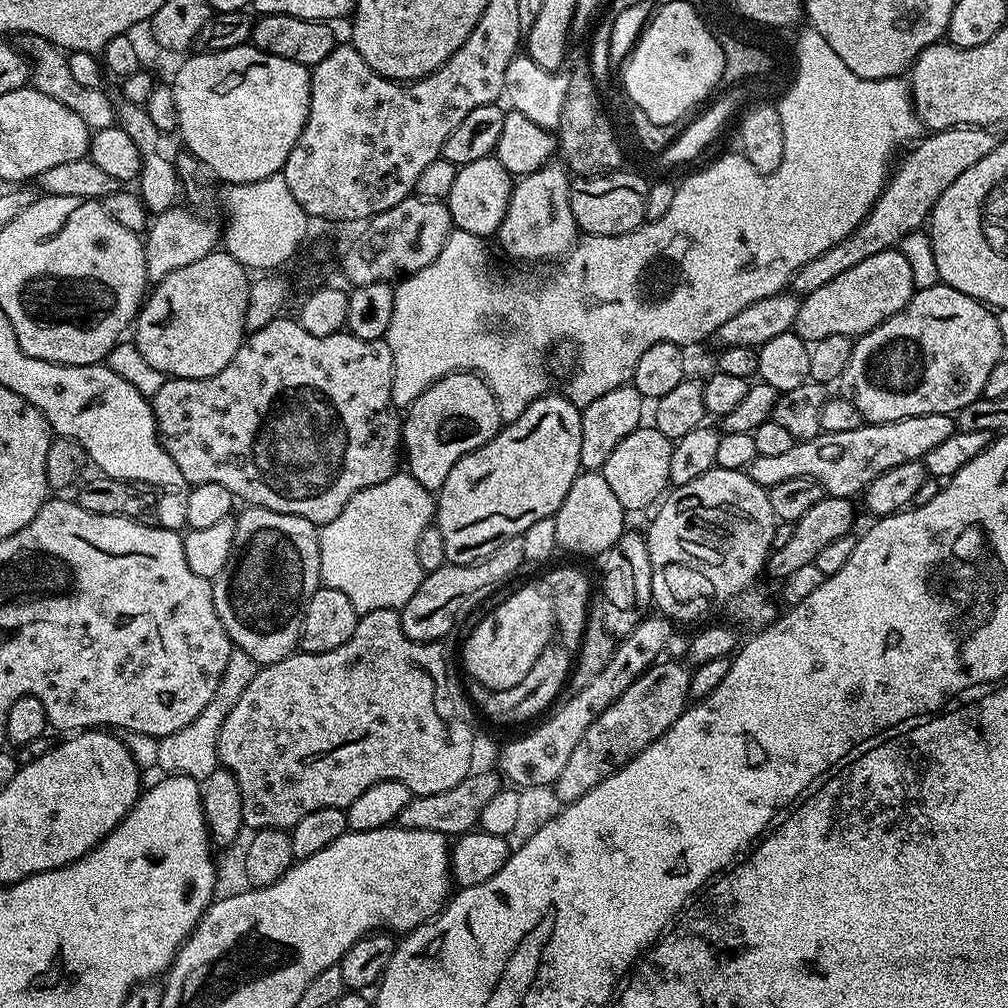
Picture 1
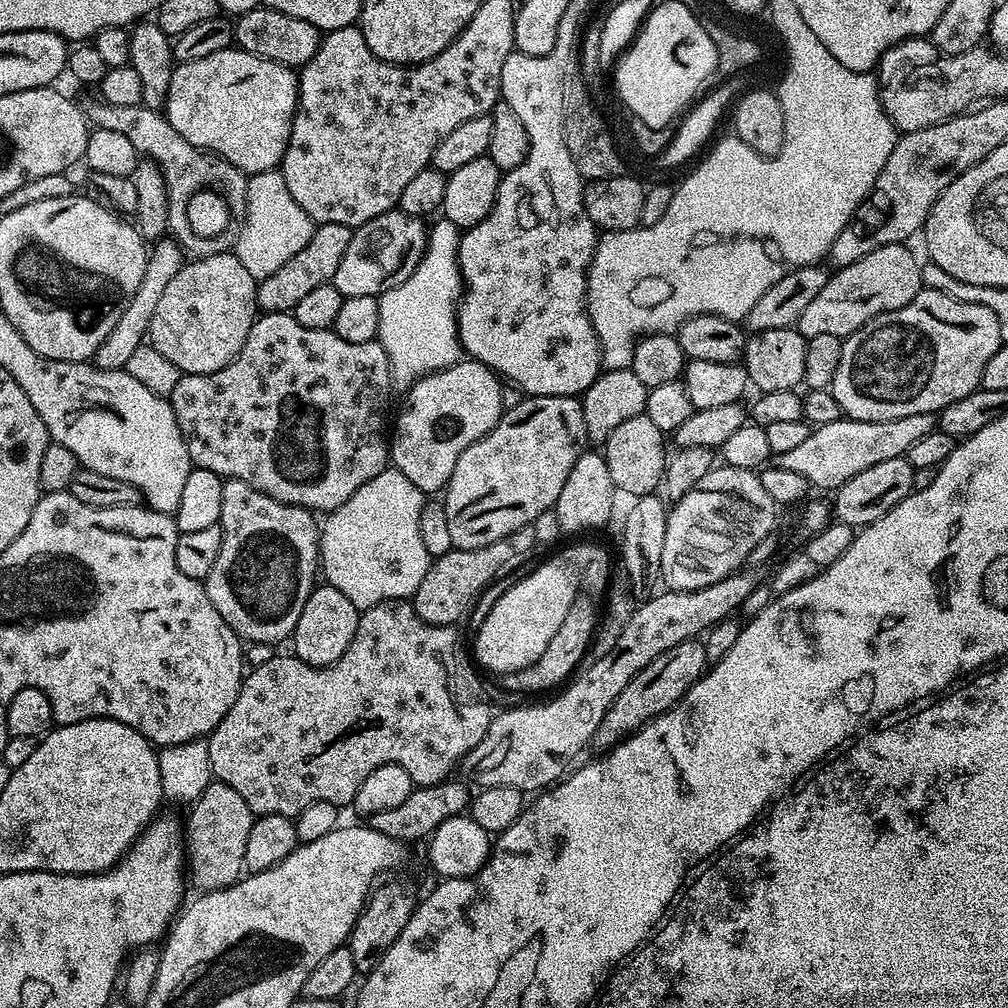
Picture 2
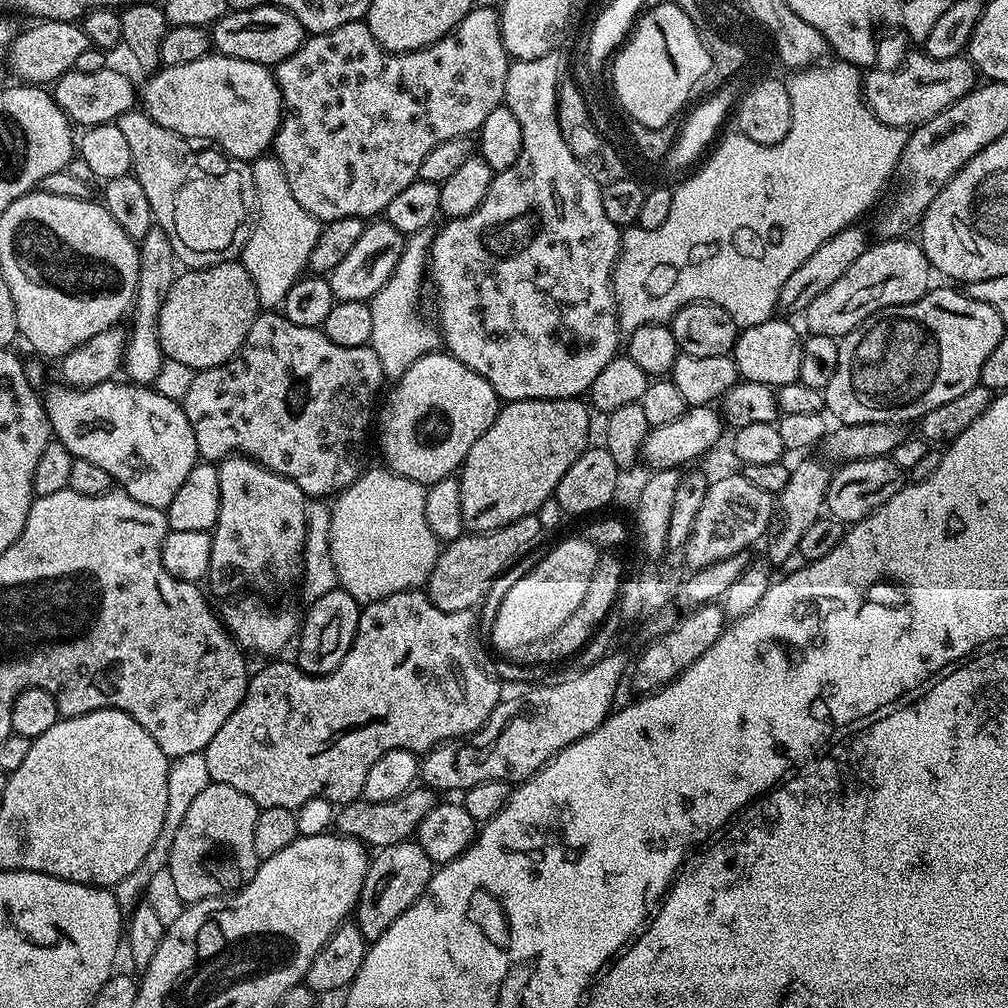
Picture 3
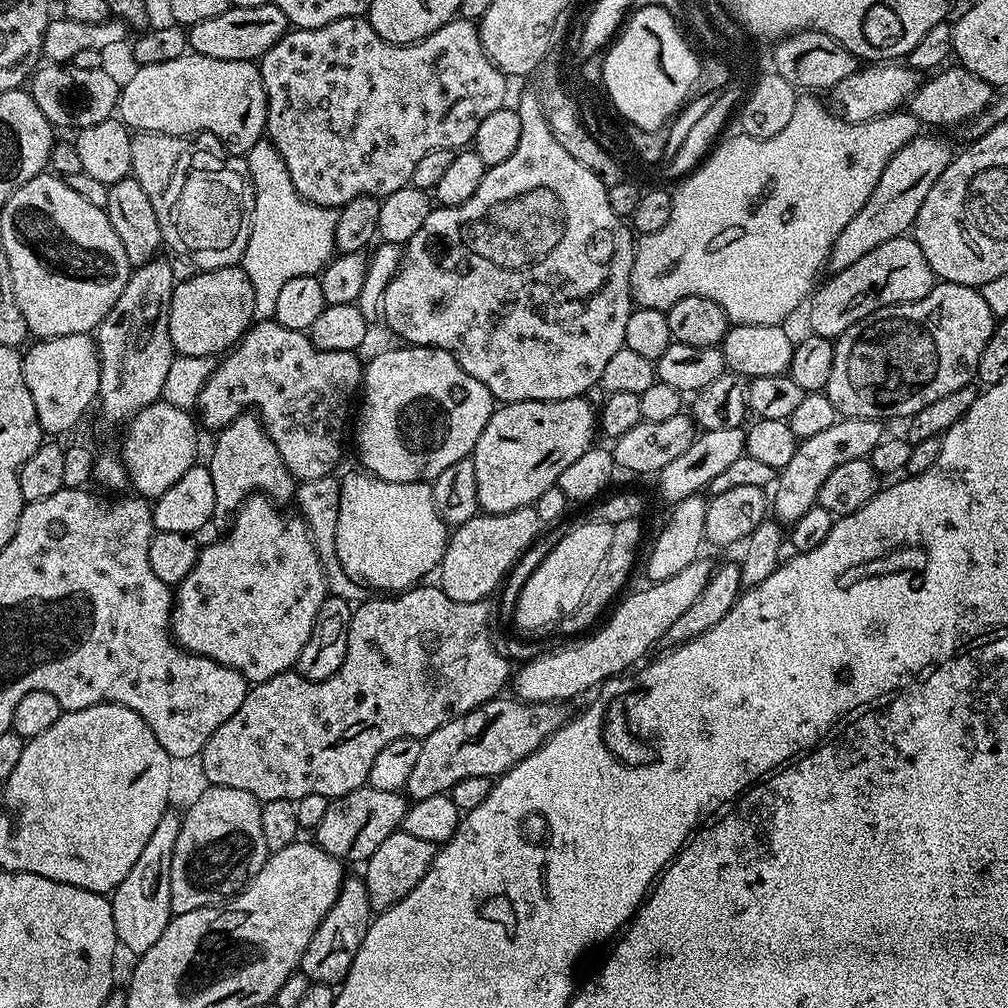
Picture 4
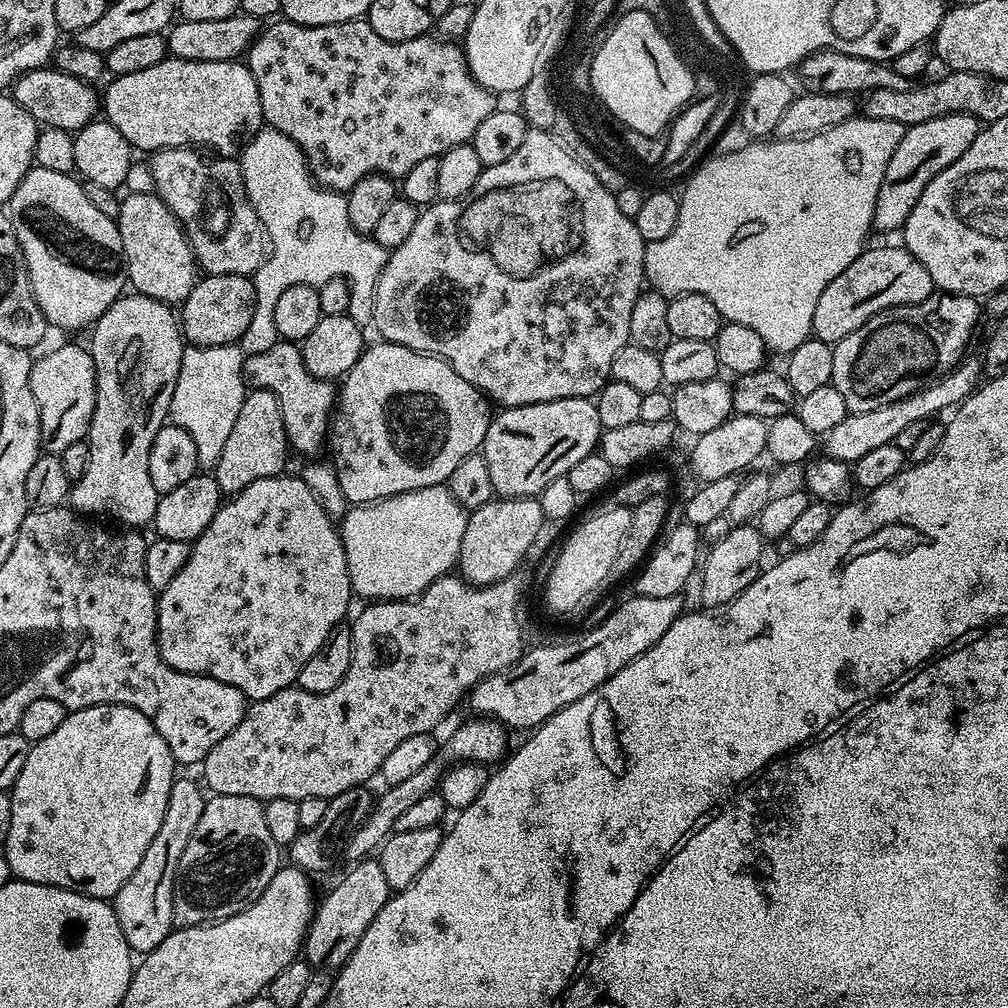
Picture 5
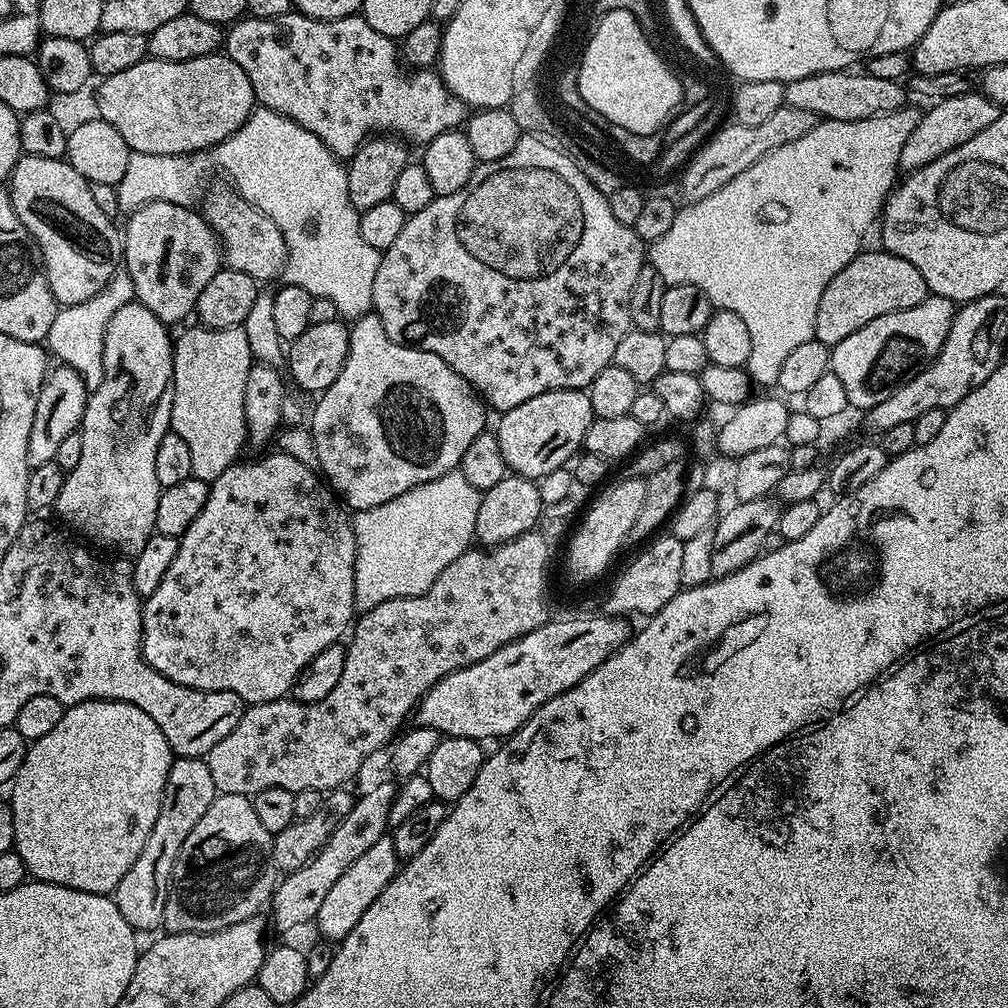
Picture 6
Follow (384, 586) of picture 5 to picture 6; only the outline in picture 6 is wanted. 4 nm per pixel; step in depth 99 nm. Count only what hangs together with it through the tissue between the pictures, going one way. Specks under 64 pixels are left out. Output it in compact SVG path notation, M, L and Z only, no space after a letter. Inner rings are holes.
M453 470L439 476L437 480L406 490L406 494L398 494L398 498L390 498L390 502L382 502L382 506L355 513L351 517L352 529L356 535L354 594L366 592L366 596L376 594L378 598L393 600L428 592L434 578L438 578L438 574L442 574L442 570L446 570L454 558L467 552L473 543L481 495L478 489L470 486L470 482L466 482L459 470Z

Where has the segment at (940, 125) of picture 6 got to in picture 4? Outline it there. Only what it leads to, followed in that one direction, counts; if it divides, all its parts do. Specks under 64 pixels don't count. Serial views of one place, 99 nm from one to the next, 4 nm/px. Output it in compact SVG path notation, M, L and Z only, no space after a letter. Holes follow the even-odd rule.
M917 134L910 143L902 146L902 150L898 150L898 154L890 158L890 162L886 162L886 170L882 170L878 186L874 186L862 210L858 210L846 231L836 239L830 257L833 269L839 270L858 262L862 254L870 254L870 250L882 246L882 242L890 242L896 236L905 235L915 225L918 210L922 210L922 202L926 202L926 194L930 194L930 186L938 182L942 170L950 166L954 155L954 148L946 141L924 135Z

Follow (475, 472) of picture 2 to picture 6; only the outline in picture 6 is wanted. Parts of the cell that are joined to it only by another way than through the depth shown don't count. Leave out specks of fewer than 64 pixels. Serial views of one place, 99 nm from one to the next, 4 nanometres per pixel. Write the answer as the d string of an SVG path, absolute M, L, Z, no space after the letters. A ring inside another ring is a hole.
M559 388L514 406L499 419L500 425L495 425L494 431L508 472L538 482L550 470L565 467L583 449L586 430L594 417L587 391Z

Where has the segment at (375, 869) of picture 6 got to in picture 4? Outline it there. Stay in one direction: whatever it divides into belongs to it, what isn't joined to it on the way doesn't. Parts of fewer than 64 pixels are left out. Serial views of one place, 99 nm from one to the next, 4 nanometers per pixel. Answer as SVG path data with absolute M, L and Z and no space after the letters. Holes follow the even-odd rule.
M345 879L340 885L340 893L334 906L330 906L314 938L310 938L310 946L306 946L306 954L302 954L300 959L299 971L304 972L311 983L339 985L352 969L358 950L362 946L362 938L366 938L373 919L374 909L363 879Z

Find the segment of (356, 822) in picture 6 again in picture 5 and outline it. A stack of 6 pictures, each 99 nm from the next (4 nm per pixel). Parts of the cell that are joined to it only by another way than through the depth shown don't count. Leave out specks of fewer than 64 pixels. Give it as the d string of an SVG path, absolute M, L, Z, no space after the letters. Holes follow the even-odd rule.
M473 717L472 720L458 727L450 738L437 749L437 757L422 766L421 770L406 778L405 781L391 784L384 792L373 801L370 815L355 829L347 842L343 845L344 852L349 856L349 861L359 862L367 860L377 851L377 848L392 834L394 822L403 811L408 807L413 807L419 799L424 798L426 794L435 791L439 785L446 767L461 763L483 763L499 761L505 755L507 727L498 723L491 717Z

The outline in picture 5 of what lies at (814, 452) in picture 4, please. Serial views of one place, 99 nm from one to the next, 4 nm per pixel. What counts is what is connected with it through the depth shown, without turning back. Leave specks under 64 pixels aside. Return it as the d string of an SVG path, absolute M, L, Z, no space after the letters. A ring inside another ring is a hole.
M965 359L956 365L947 375L941 376L939 380L919 388L914 394L894 402L890 406L878 406L878 410L866 410L865 412L849 412L834 430L826 434L825 442L822 448L825 448L827 455L833 460L842 460L845 462L854 462L860 457L864 450L875 450L877 446L886 446L896 441L899 432L906 430L914 422L923 420L931 421L939 412L955 409L964 403L964 399L978 387L978 381L982 376L982 364L979 359Z

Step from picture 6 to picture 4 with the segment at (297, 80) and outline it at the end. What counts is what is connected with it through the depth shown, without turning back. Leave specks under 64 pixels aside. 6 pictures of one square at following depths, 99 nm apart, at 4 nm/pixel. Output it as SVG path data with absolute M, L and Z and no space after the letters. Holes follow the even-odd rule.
M364 16L342 18L338 22L330 22L330 26L321 28L297 28L289 30L277 44L270 46L270 50L266 50L266 54L260 57L258 67L268 99L266 136L278 150L282 162L286 162L286 170L290 170L290 182L294 182L294 190L298 190L302 200L309 200L311 204L337 210L343 208L345 204L354 202L354 198L363 196L383 198L394 194L394 190L409 187L418 162L434 150L467 149L475 141L478 126L482 126L482 121L490 114L494 114L494 110L505 107L507 100L504 99L508 96L508 84L510 84L509 77L499 72L492 64L492 59L486 54L480 41L479 27L473 21L463 18L450 21L449 24L442 26L437 32L430 34L425 40L419 40L416 44L386 42Z

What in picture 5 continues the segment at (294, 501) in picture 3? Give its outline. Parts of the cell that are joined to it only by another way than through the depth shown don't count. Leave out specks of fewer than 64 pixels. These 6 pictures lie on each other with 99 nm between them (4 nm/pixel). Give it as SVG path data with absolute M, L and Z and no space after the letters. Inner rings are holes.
M252 388L244 397L242 410L238 410L238 419L230 429L230 438L226 438L226 446L222 446L222 454L214 469L221 493L235 494L250 482L258 482L258 478L281 475L288 456L290 445L278 398L265 388Z

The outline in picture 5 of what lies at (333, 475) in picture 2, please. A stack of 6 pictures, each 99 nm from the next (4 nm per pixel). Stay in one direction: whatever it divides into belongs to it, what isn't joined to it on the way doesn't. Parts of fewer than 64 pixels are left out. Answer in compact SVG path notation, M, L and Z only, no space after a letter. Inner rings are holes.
M277 339L268 350L251 353L244 362L244 379L252 388L265 388L278 398L282 422L293 453L301 452L308 456L304 458L316 458L323 448L325 451L338 392L333 381L314 378L314 374L310 374L295 343Z

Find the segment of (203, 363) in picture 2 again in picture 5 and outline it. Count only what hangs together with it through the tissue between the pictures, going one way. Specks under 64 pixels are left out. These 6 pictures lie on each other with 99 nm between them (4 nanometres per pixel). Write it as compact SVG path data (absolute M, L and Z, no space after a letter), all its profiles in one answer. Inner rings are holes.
M222 274L221 276L205 275L197 279L196 285L184 300L178 319L182 325L184 339L189 345L205 348L236 344L246 334L250 318L254 318L256 291L252 285L252 276Z

